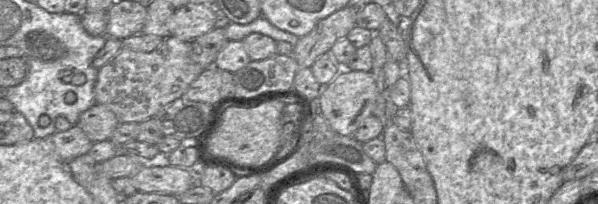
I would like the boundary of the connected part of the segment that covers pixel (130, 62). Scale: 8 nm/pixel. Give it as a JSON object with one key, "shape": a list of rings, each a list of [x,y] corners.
{"shape":[[[169,36],[151,52],[136,52],[122,48],[106,65],[98,69],[94,87],[96,104],[102,104],[114,112],[120,123],[141,123],[154,117],[164,106],[180,98],[190,84],[204,71],[191,60],[191,41],[183,41]]]}

